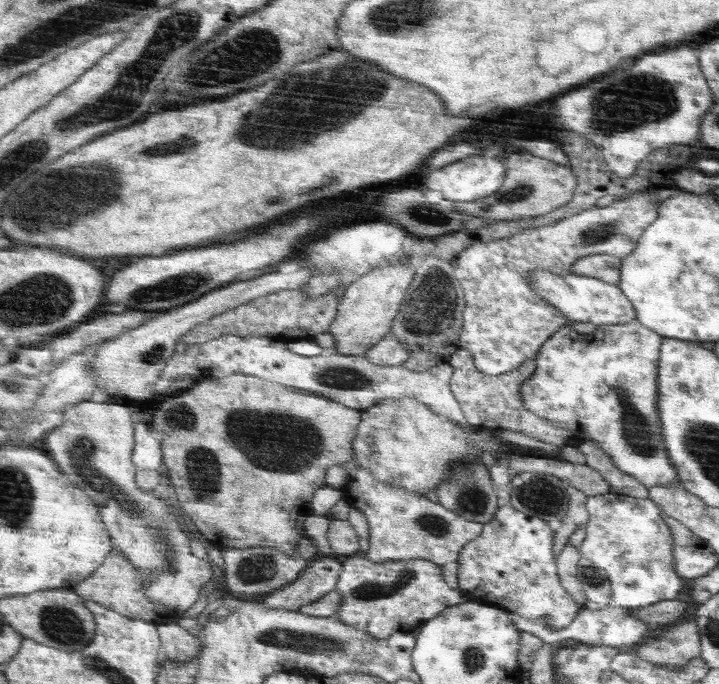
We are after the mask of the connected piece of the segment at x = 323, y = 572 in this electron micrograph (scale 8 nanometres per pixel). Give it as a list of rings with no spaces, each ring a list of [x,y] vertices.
[[[322,556],[312,563],[289,587],[273,591],[270,595],[240,598],[262,603],[270,609],[296,611],[302,605],[314,603],[322,595],[335,590],[342,570],[342,558]]]

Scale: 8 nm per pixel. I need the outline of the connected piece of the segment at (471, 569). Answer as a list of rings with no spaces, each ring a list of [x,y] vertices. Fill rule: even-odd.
[[[506,504],[495,512],[494,518],[487,522],[484,530],[472,542],[465,544],[458,561],[458,591],[462,597],[472,601],[481,600],[482,604],[516,612],[526,620],[542,618],[545,625],[560,630],[570,625],[578,616],[580,606],[572,596],[562,588],[557,574],[557,562],[552,554],[554,530],[538,516],[526,516],[512,505]]]

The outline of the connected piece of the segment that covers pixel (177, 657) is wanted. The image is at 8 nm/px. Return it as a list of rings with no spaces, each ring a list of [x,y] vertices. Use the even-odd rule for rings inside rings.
[[[164,622],[157,625],[160,634],[160,662],[178,662],[184,664],[193,656],[199,656],[203,647],[200,637],[193,636],[177,622]]]

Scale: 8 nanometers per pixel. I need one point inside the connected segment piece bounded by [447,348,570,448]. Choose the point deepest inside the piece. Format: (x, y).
(490, 401)

